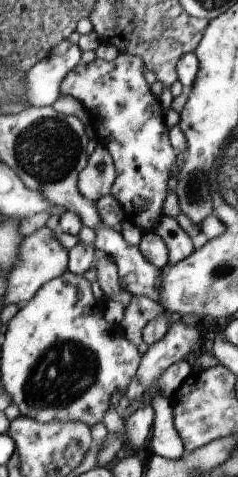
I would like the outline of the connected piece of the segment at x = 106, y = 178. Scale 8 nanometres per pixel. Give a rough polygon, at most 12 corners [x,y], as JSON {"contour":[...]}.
{"contour":[[96,143],[78,175],[85,199],[111,194],[116,169],[110,151]]}

